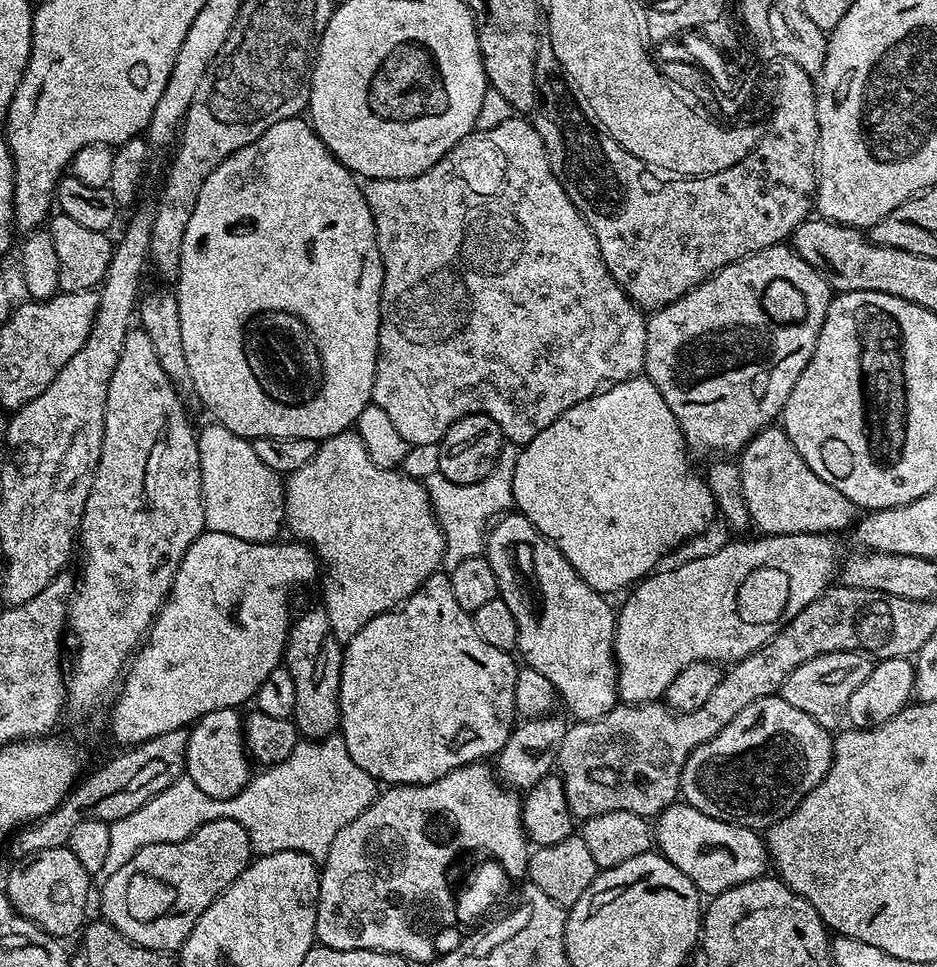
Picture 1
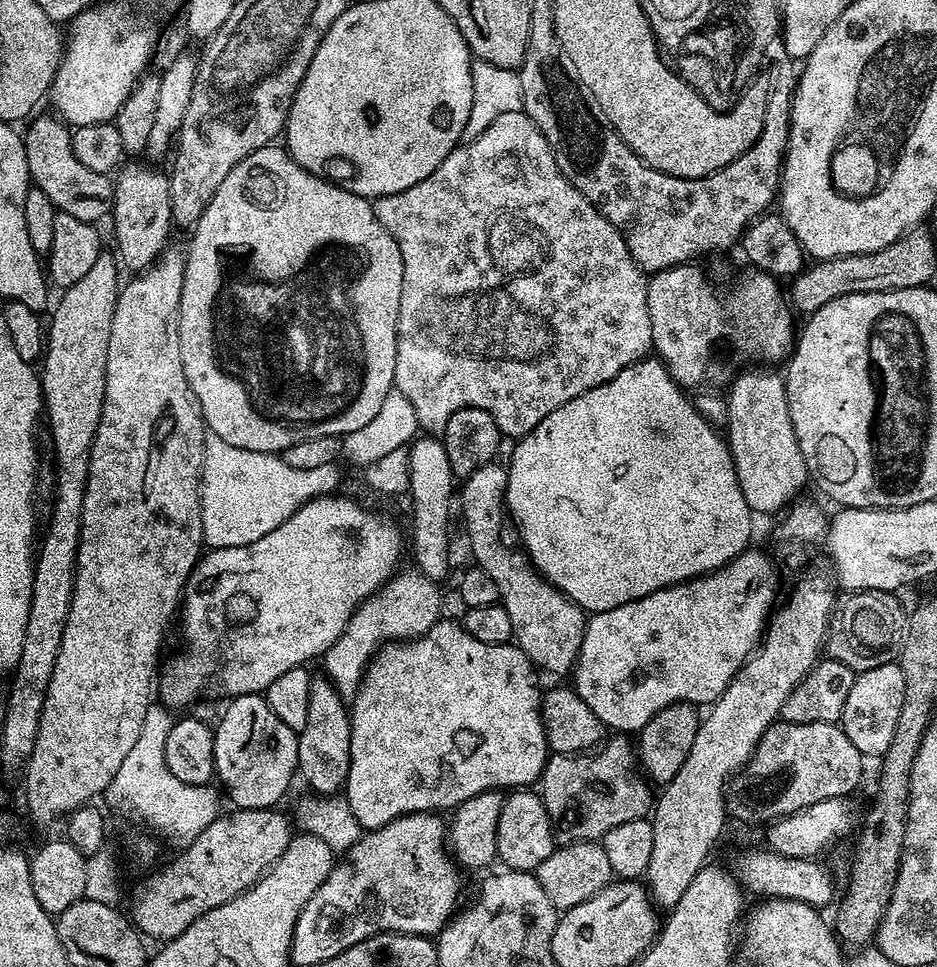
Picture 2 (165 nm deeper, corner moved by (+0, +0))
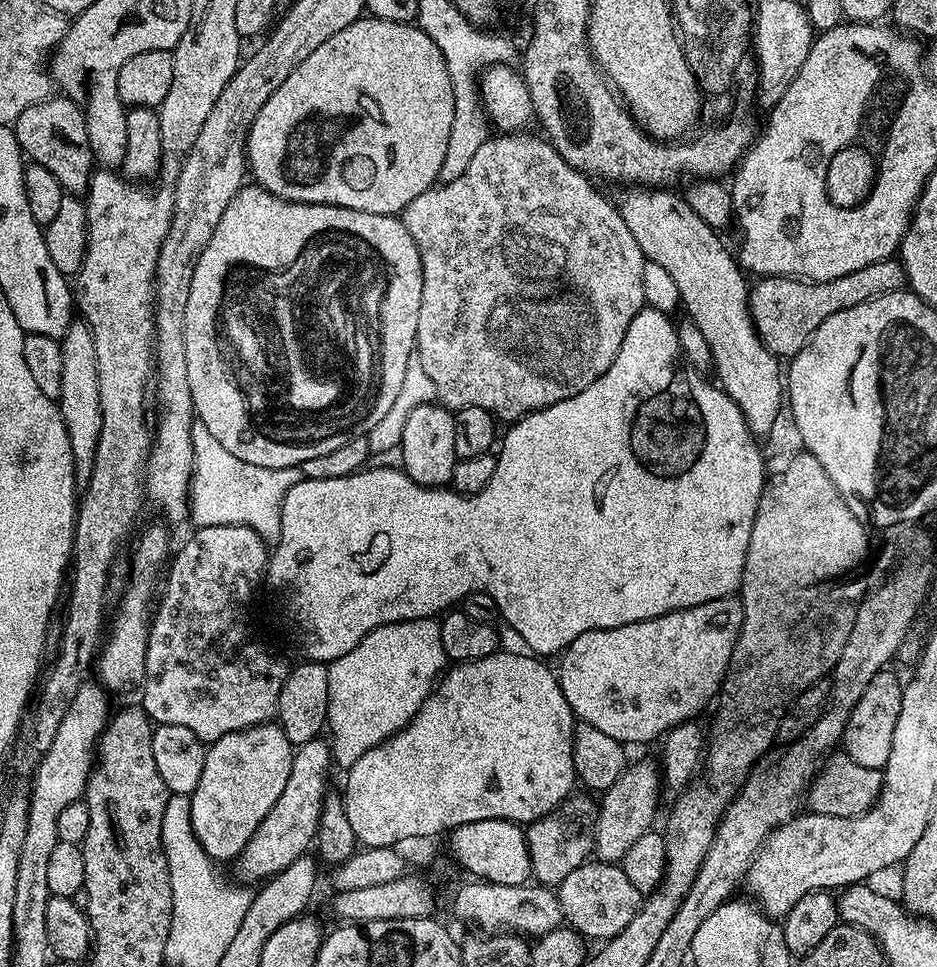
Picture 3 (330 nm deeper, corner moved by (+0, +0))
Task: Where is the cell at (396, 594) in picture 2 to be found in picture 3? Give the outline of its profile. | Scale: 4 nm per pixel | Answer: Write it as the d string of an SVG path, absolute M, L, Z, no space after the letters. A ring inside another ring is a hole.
M407 620L383 624L375 628L350 654L328 664L330 698L328 699L327 731L330 735L330 747L335 767L347 770L352 767L364 752L378 746L383 740L390 739L400 732L418 714L422 702L432 693L434 685L441 679L446 668L446 657L442 650L442 630L440 620Z

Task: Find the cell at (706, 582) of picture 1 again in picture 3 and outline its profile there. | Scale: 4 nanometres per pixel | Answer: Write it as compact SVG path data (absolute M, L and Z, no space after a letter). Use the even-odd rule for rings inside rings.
M731 595L726 598L718 598L714 602L702 602L702 606L690 606L682 610L674 610L670 614L662 614L658 618L650 618L646 622L630 622L630 626L614 626L606 630L590 630L586 634L574 638L574 642L570 642L570 646L565 648L559 657L559 660L561 660L560 668L558 667L560 689L566 698L566 702L570 702L573 716L576 717L577 721L598 726L598 730L602 730L602 734L610 734L610 738L614 738L618 743L625 746L648 744L651 740L656 739L656 741L659 741L661 737L677 728L679 724L689 723L693 718L696 718L696 715L708 703L711 705L717 699L720 689L724 686L724 675L727 674L730 666L732 648L736 645L743 617L744 608L740 605L739 599L735 595Z

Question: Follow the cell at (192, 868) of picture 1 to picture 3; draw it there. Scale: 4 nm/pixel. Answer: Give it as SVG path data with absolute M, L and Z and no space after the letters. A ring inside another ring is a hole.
M317 738L299 745L292 756L293 765L285 790L279 795L277 804L262 818L234 864L244 879L241 881L252 886L286 870L294 858L305 855L313 847L316 838L324 798L330 788L327 776L328 767L331 769L334 764L332 749L327 739Z

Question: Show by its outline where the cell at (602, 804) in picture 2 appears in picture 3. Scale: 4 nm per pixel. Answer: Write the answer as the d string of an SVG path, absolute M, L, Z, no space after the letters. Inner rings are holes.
M573 794L555 810L527 825L531 879L540 886L558 886L566 874L578 870L593 855L592 839L596 828L597 801L591 795Z

